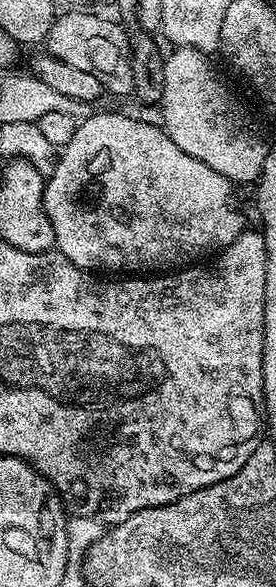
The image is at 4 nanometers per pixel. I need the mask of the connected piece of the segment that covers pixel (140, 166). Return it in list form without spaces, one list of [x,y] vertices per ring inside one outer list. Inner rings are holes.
[[[99,112],[88,120],[80,119],[76,126],[76,133],[73,134],[67,145],[61,148],[57,159],[51,169],[51,175],[46,177],[43,186],[43,209],[47,212],[49,222],[53,226],[55,235],[55,248],[69,262],[73,262],[79,268],[88,270],[99,270],[104,268],[107,274],[155,274],[160,270],[175,270],[180,266],[191,266],[202,252],[211,251],[211,254],[218,253],[235,241],[245,230],[243,216],[235,205],[236,185],[226,180],[217,170],[205,166],[205,162],[197,162],[190,154],[185,154],[173,138],[163,131],[158,123],[150,124],[147,120],[138,120],[135,116],[126,116],[123,112]]]

